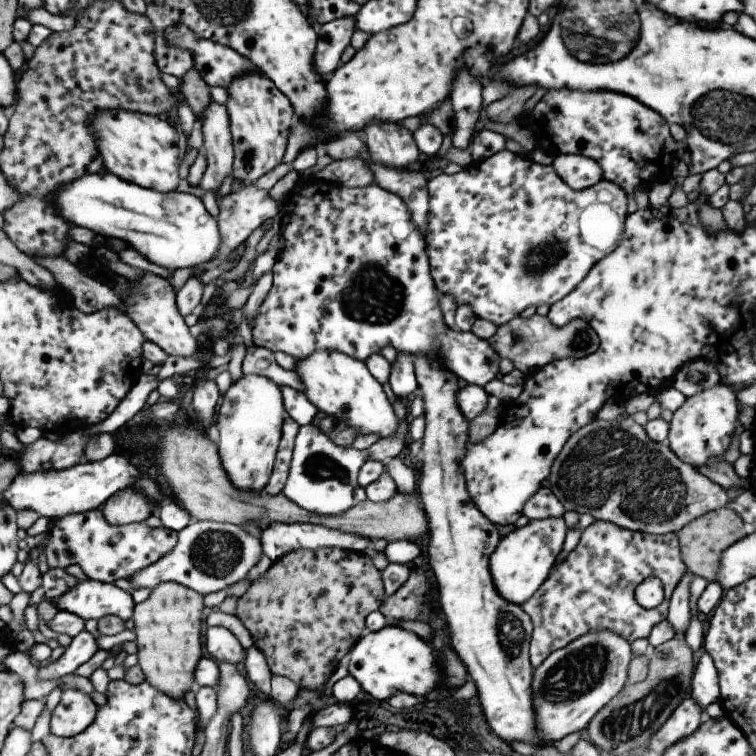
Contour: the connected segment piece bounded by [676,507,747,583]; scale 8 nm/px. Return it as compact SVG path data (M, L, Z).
M722 507L718 510L703 514L684 525L677 533L679 538L679 547L681 548L681 557L686 568L695 576L706 578L709 583L717 578L721 564L722 553L732 543L743 539L747 534L744 530L744 521L740 515L730 507Z

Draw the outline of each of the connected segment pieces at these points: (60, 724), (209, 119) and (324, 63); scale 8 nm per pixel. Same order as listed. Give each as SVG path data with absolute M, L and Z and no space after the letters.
M63 690L61 700L51 714L49 732L70 738L85 731L96 718L97 704L82 691Z
M211 100L199 118L207 165L199 186L216 192L231 173L235 157L227 106Z
M355 15L342 17L322 24L315 50L315 69L324 77L331 75L339 66L344 49L350 45L356 31Z

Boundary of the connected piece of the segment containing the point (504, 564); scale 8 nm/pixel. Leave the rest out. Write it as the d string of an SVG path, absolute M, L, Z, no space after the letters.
M563 516L534 519L524 527L516 527L500 540L496 550L491 554L489 567L496 590L502 598L521 606L537 592L556 565L567 530Z

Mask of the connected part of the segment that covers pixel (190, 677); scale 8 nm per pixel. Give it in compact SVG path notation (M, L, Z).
M166 581L155 586L146 600L136 603L134 607L133 631L137 634L137 657L145 680L175 699L197 688L194 671L205 654L202 641L204 606L203 596L198 591Z

